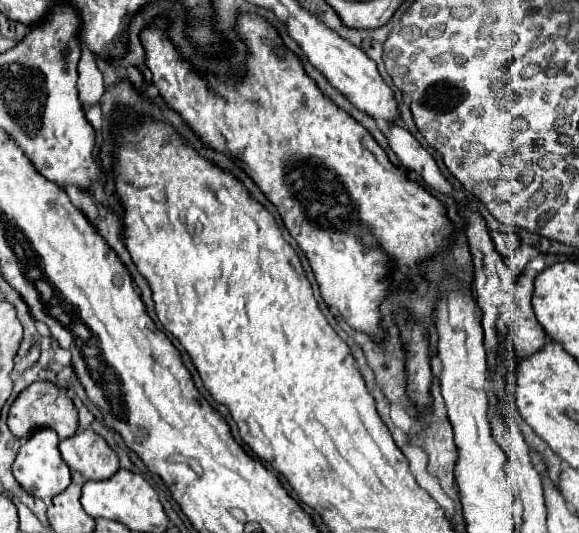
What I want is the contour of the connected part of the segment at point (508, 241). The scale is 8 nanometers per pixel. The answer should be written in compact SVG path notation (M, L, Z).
M491 231L489 233L493 239L495 249L503 255L509 257L517 247L519 247L519 235L517 233L499 233L499 231Z

